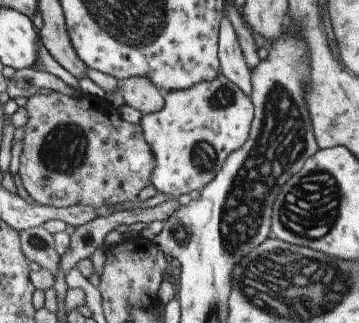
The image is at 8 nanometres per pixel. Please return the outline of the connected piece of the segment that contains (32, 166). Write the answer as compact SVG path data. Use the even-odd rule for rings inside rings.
M53 90L52 93L35 94L24 105L29 121L23 131L23 152L20 157L19 177L23 187L35 202L57 208L71 205L116 205L138 199L140 191L151 185L155 155L145 141L140 124L130 124L120 116L111 102L95 96L69 97Z

